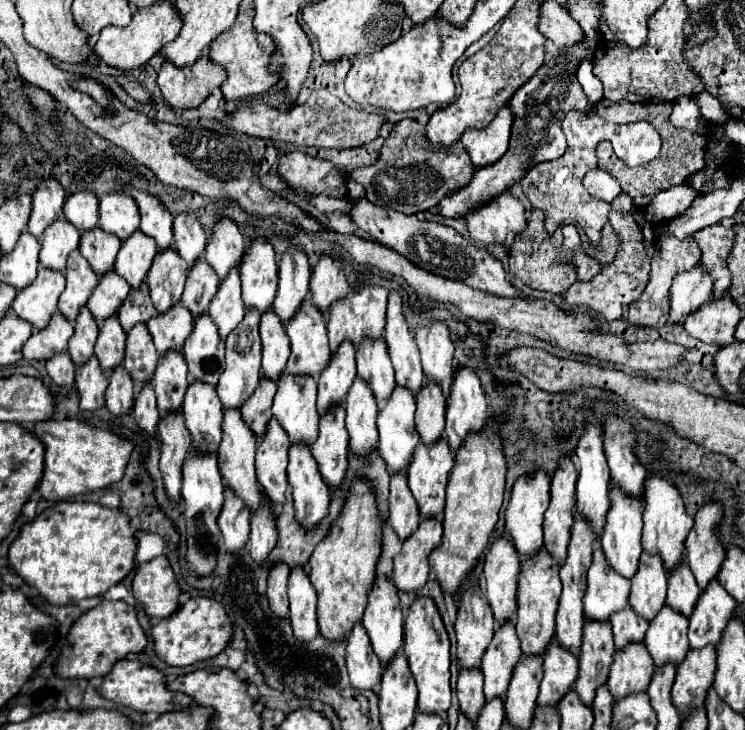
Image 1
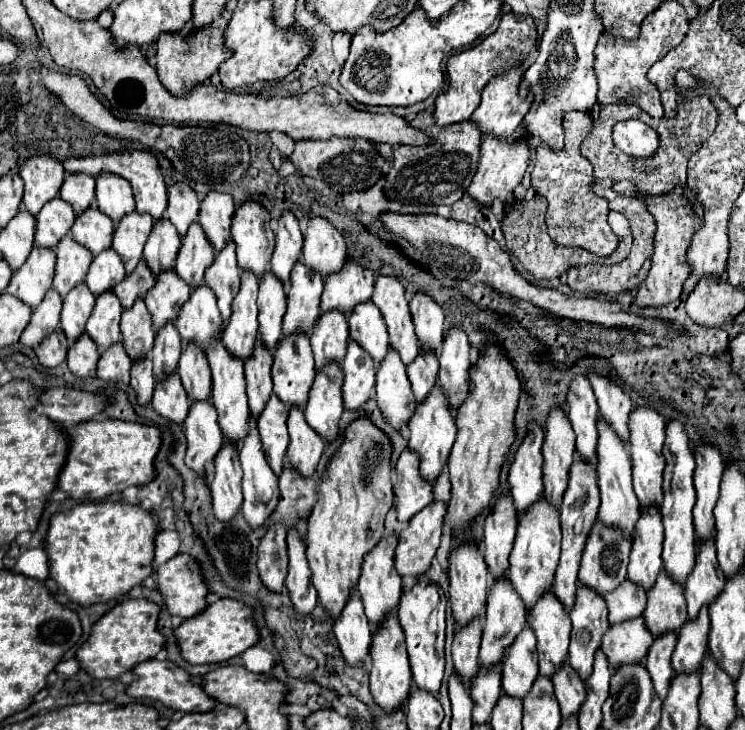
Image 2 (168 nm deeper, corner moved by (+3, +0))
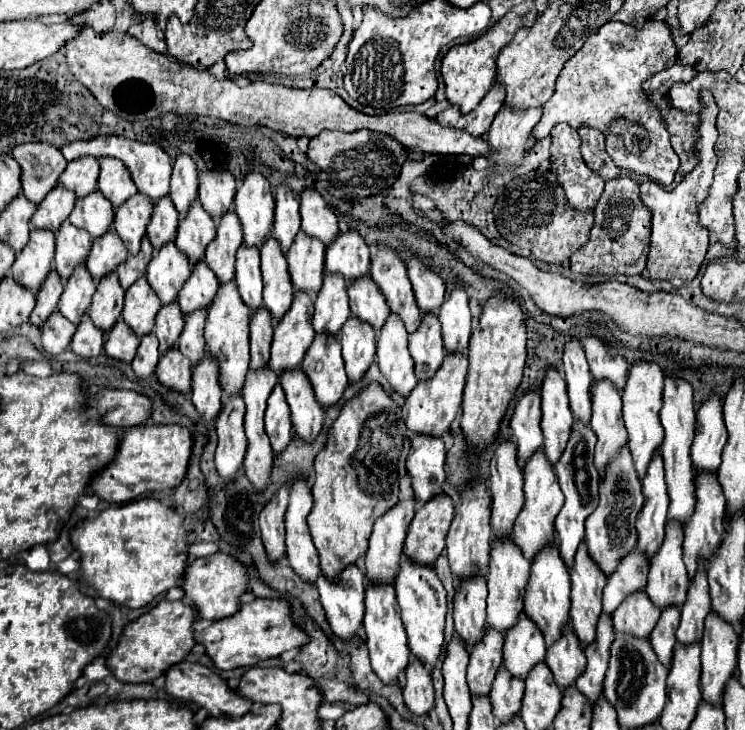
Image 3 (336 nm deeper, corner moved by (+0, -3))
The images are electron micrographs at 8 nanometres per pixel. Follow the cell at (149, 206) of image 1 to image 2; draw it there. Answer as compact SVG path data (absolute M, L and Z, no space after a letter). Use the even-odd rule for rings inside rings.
M131 150L131 152L117 152L117 154L109 154L109 156L89 156L89 158L71 158L63 162L65 170L69 174L89 174L93 178L97 178L101 172L113 172L121 178L125 178L135 194L135 202L137 202L137 212L139 214L149 214L155 222L165 218L165 210L167 210L167 188L165 188L165 180L159 172L157 160L151 152L139 152L139 150Z

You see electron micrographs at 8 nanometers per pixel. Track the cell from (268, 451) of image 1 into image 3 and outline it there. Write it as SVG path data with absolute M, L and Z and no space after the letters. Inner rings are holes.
M280 385L274 387L274 391L268 399L264 427L266 427L266 435L270 439L274 453L284 451L286 445L290 443L292 423L290 423L290 409L288 409L288 403L286 403L286 397L284 397L284 391Z

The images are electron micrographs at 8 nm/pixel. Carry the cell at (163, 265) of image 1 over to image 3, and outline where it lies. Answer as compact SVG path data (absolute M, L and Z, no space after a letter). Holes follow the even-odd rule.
M168 195L154 203L154 213L152 213L148 229L146 229L146 235L150 237L150 243L154 245L154 249L160 249L164 243L174 241L174 235L178 229L178 219L180 219L180 215Z

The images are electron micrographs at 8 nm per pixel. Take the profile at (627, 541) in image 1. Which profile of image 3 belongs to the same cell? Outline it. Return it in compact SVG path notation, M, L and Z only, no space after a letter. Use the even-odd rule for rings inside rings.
M608 379L594 381L590 387L592 397L592 419L590 427L598 435L594 463L600 475L604 475L606 461L618 455L620 447L628 441L628 431L622 423L622 401L620 391Z

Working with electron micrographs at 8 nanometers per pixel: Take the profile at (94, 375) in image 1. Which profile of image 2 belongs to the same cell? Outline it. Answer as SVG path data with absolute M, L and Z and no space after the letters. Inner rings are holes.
M83 334L79 340L75 340L67 354L69 370L83 378L83 376L97 376L97 362L99 362L99 350L95 348L93 340Z

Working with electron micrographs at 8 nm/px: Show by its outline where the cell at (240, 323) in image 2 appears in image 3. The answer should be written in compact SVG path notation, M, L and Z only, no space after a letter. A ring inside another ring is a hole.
M240 245L236 253L236 283L250 313L262 307L262 275L260 275L260 253L256 247Z

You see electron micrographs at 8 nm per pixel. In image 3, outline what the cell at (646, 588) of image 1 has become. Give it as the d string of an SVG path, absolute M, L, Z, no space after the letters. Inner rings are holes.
M660 449L654 451L654 457L646 469L642 479L644 487L644 507L636 519L638 531L638 549L650 559L654 551L662 545L664 527L666 527L666 513L668 513L668 487L664 481L664 461Z

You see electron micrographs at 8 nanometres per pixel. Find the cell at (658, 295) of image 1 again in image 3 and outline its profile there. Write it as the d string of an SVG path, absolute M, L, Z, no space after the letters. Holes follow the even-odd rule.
M702 91L702 109L700 109L700 123L698 123L698 143L696 143L696 153L698 153L698 165L672 189L664 191L656 181L646 181L640 187L640 197L646 207L652 209L652 241L650 241L650 251L648 251L648 275L652 281L656 279L666 279L674 287L688 285L708 251L708 229L702 227L698 219L698 205L702 199L708 195L712 171L716 167L716 153L714 153L714 143L716 143L716 103L712 99L710 91Z

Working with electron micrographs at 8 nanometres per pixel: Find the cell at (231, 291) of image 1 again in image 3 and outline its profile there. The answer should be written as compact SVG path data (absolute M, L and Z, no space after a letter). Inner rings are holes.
M226 211L220 217L216 237L206 247L206 263L218 275L220 283L234 279L234 261L236 251L242 245L242 225L238 223L238 215L234 211Z

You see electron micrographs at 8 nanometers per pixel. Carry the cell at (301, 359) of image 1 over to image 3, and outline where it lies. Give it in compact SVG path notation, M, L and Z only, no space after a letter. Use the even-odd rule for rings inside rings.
M298 231L294 243L286 251L286 259L294 289L310 291L314 297L322 287L324 243L306 235L304 231Z

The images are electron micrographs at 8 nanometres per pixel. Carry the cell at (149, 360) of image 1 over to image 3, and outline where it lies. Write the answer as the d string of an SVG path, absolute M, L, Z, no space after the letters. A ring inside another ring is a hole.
M140 277L128 291L122 311L122 319L136 331L138 337L154 329L156 313L162 307L158 295L152 291L146 277Z

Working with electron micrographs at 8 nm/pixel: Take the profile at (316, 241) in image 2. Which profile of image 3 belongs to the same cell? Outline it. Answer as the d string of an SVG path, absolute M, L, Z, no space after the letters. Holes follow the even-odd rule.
M304 187L300 193L300 215L302 231L316 235L316 239L322 239L324 245L336 239L338 217L314 187Z

